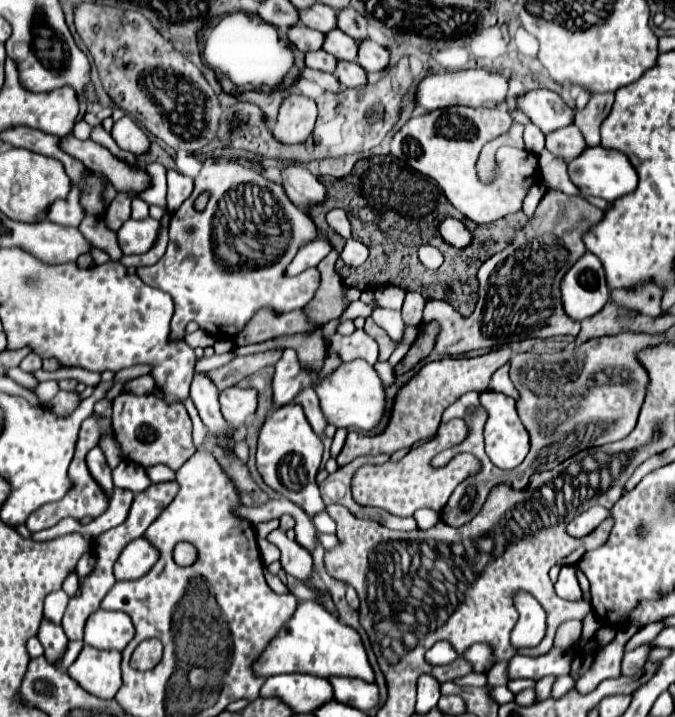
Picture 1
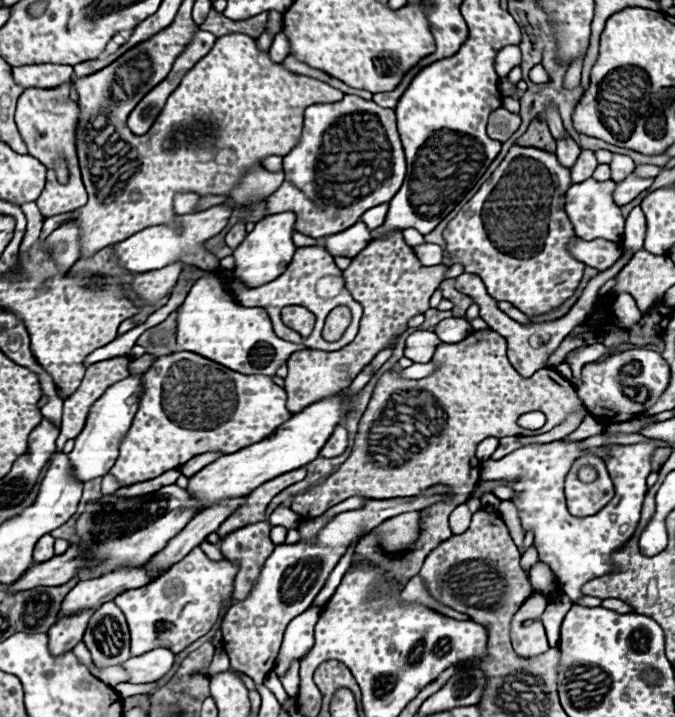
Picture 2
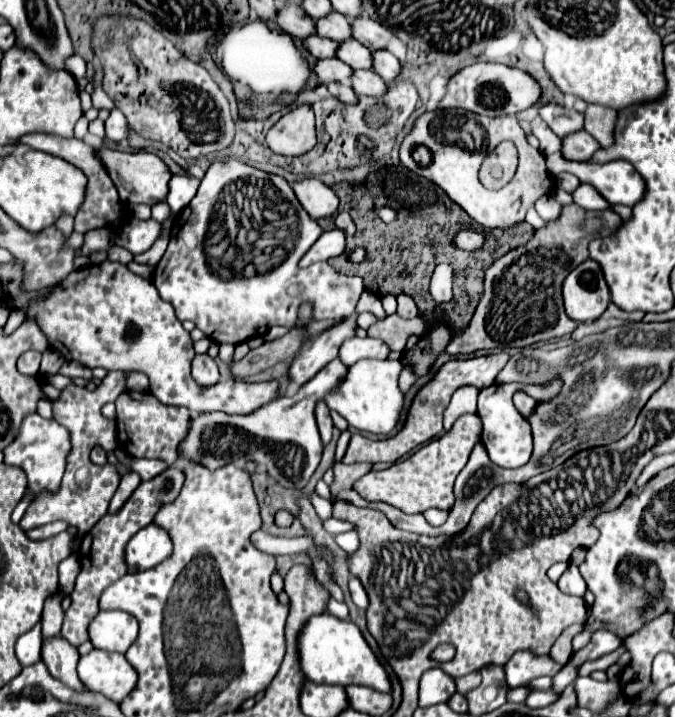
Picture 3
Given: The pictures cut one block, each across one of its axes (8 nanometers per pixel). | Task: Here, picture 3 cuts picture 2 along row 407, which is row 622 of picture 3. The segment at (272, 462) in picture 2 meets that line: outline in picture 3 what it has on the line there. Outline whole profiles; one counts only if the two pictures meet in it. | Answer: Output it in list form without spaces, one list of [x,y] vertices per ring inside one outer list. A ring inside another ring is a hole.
[[[332,614],[312,616],[306,622],[306,628],[298,640],[300,656],[302,656],[302,670],[304,674],[316,684],[338,684],[338,686],[368,686],[378,692],[392,694],[392,682],[364,640],[360,628],[350,620],[338,620]]]

